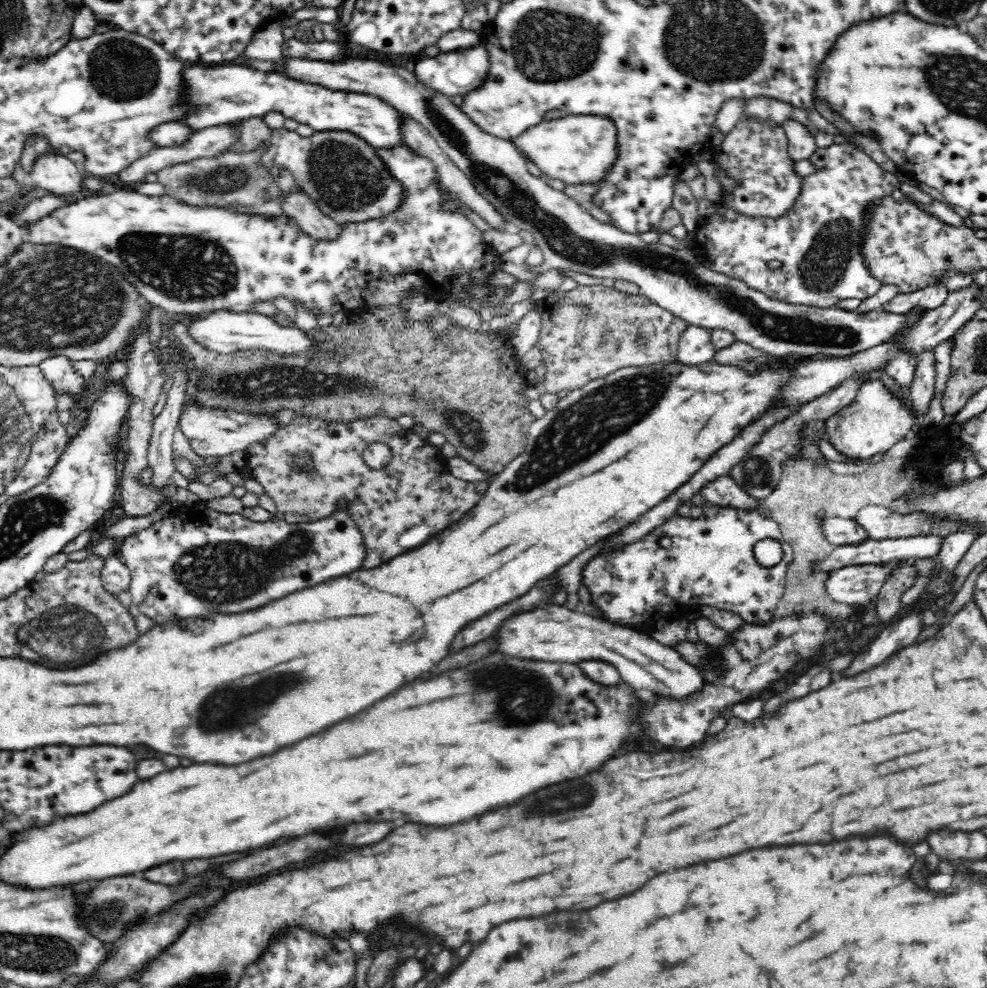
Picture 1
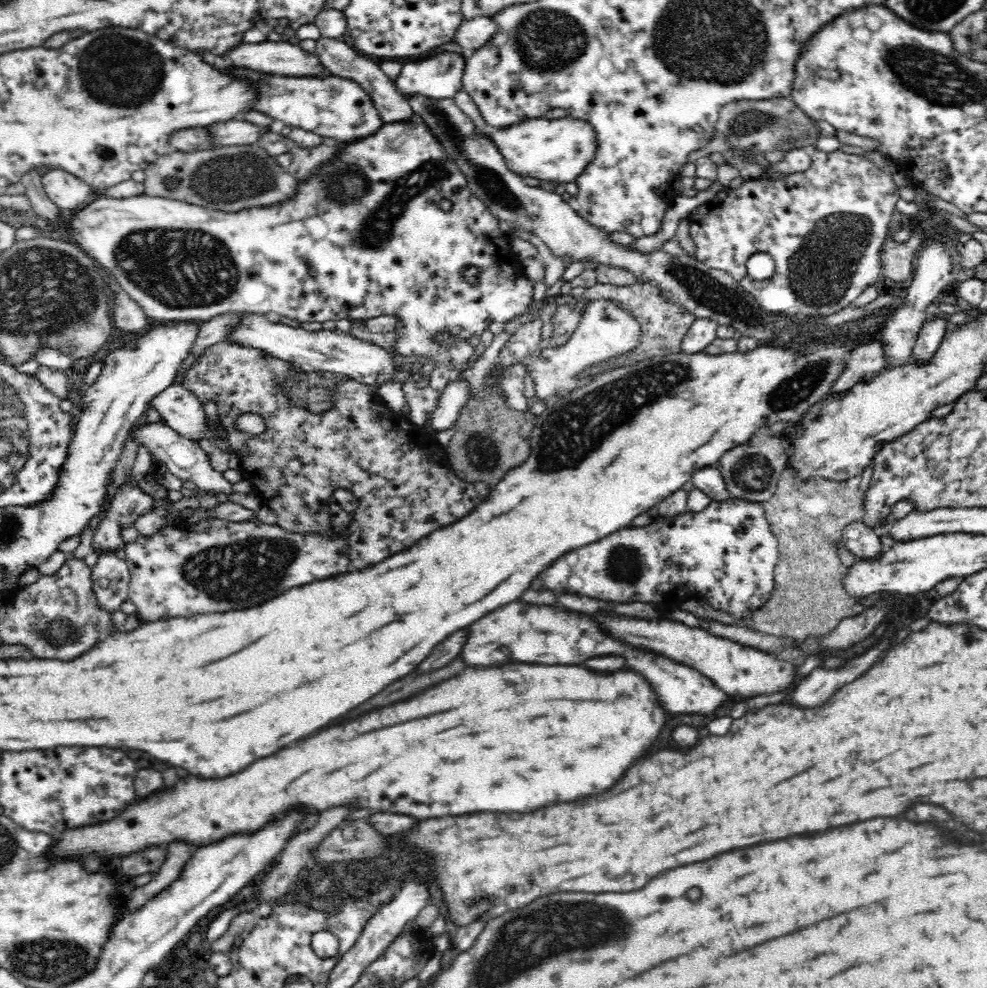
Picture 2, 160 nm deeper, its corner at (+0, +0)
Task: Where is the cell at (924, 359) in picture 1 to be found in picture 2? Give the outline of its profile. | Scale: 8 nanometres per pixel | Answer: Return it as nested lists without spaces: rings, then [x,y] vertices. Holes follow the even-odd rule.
[[[927,317],[924,320],[924,324],[920,326],[920,332],[916,336],[916,342],[914,342],[912,350],[912,358],[916,362],[928,362],[934,352],[938,350],[942,338],[944,338],[944,332],[946,332],[947,323],[942,317]]]

